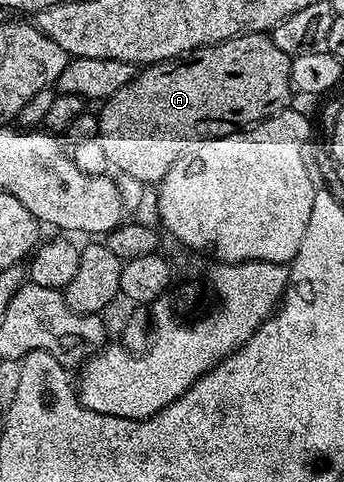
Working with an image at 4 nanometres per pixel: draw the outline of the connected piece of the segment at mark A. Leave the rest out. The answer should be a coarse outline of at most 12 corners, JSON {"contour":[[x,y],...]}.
{"contour":[[238,34],[145,65],[98,110],[113,171],[159,184],[279,114],[292,58]]}

